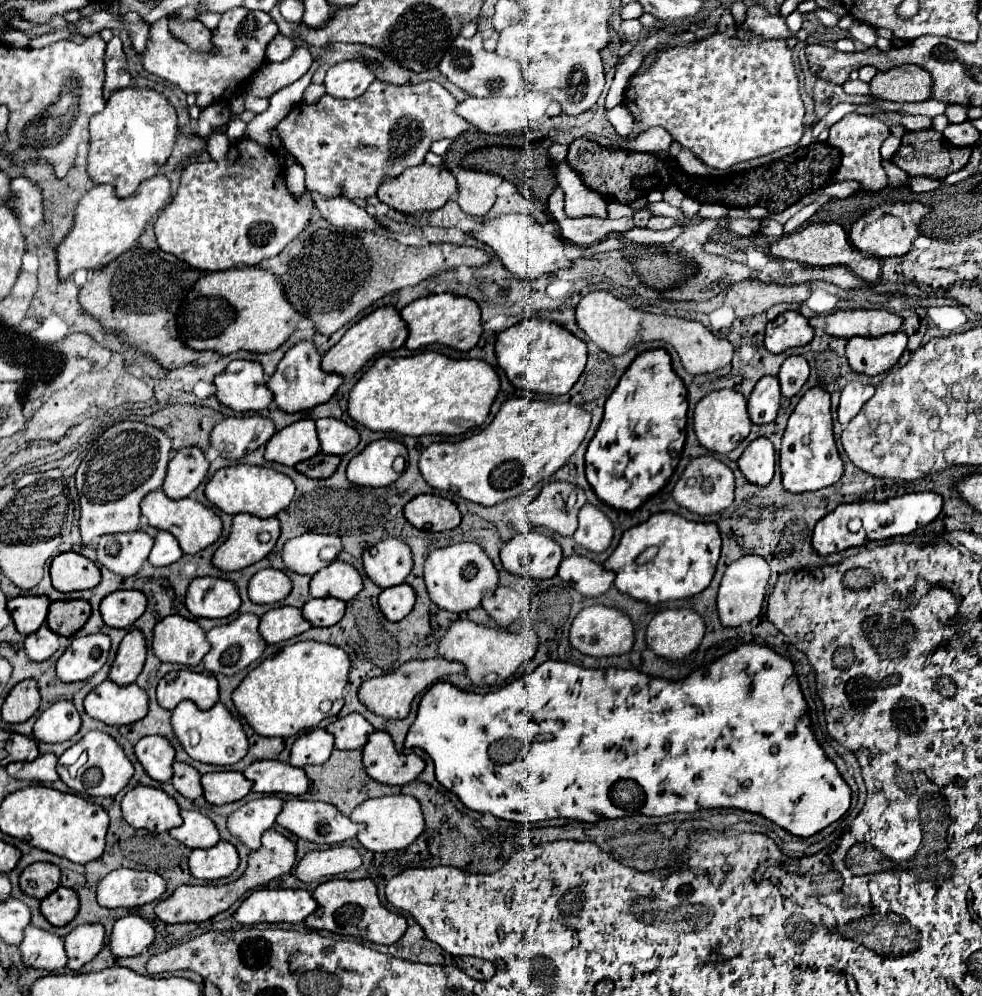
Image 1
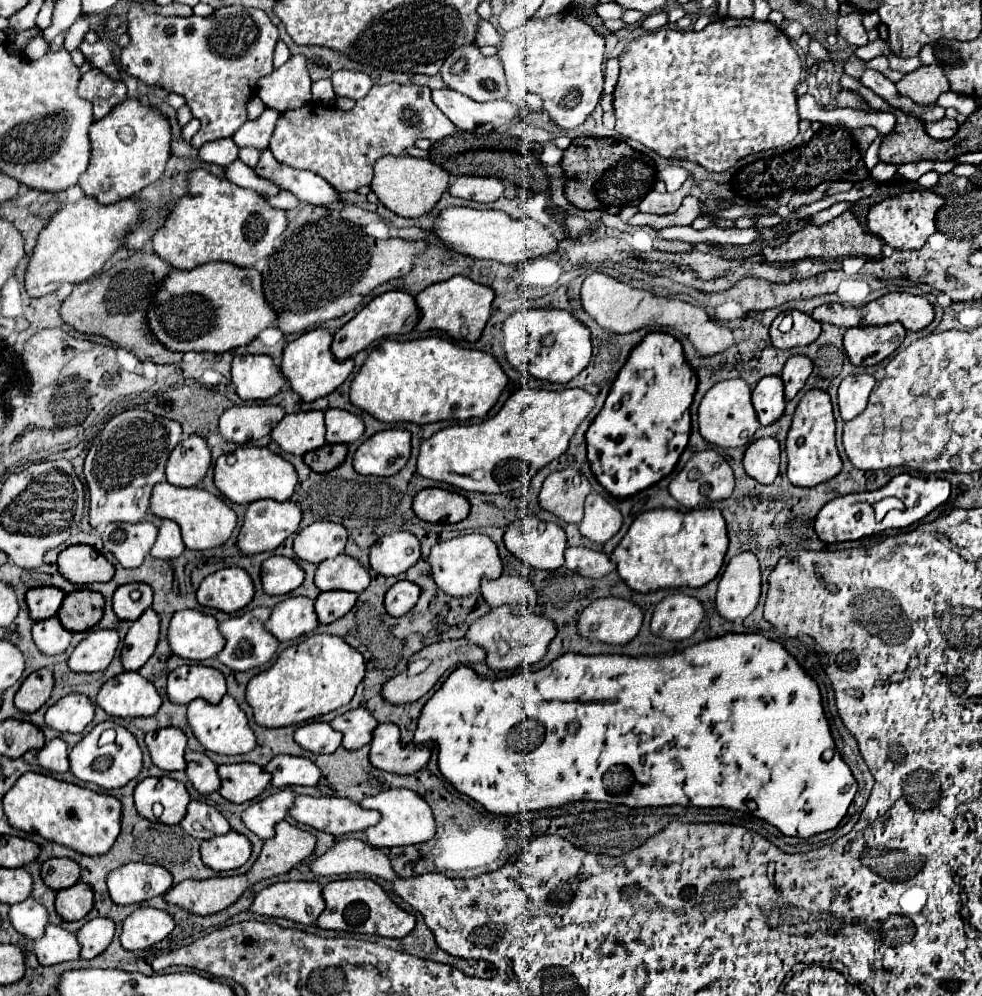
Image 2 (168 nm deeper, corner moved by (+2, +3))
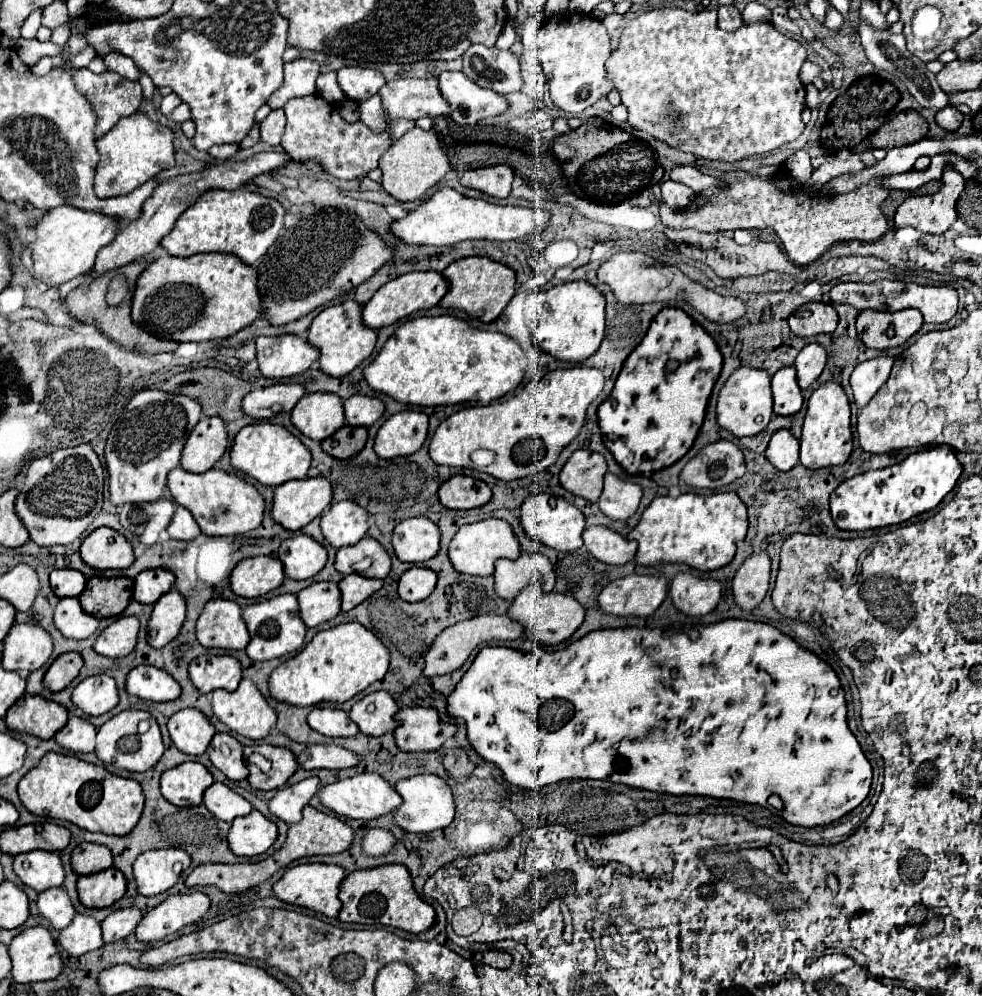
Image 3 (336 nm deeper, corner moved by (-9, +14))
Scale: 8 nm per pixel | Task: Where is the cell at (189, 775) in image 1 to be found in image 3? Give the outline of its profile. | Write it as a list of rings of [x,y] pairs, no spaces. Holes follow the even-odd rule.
[[[215,734],[209,744],[211,762],[231,780],[245,780],[249,770],[243,758],[243,746],[231,734]]]

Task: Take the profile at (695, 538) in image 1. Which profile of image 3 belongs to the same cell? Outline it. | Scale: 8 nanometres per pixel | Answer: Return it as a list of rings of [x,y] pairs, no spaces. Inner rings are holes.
[[[719,492],[711,496],[699,496],[699,494],[681,494],[677,498],[671,496],[659,496],[655,498],[643,512],[639,524],[629,532],[629,540],[637,540],[639,548],[635,554],[635,560],[643,566],[653,566],[659,562],[683,562],[697,570],[717,570],[725,564],[729,564],[735,556],[737,542],[741,542],[747,534],[747,508],[743,500],[735,492]]]

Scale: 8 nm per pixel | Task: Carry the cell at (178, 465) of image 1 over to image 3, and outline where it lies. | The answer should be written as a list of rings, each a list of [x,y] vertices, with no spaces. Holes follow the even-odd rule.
[[[203,418],[187,438],[181,466],[189,472],[207,472],[227,448],[227,428],[221,418]]]

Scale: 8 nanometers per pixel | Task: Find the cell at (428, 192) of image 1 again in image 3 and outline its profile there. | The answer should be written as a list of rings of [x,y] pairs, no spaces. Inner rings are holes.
[[[415,126],[389,146],[389,150],[379,160],[379,168],[383,170],[381,186],[395,200],[409,202],[409,200],[421,198],[431,186],[435,186],[451,170],[451,164],[447,154],[441,150],[435,130],[423,130]]]

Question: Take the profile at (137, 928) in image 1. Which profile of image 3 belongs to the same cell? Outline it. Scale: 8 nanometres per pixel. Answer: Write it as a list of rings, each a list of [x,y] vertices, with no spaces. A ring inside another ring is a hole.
[[[191,892],[183,896],[169,896],[159,906],[149,910],[139,922],[135,934],[141,942],[157,942],[169,934],[179,932],[183,926],[201,920],[211,906],[211,898],[203,892]]]

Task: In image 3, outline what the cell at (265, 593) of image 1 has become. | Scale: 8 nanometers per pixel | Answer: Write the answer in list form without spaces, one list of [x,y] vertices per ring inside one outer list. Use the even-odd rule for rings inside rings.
[[[307,534],[285,540],[279,548],[279,560],[285,564],[287,578],[313,578],[327,562],[327,550]]]

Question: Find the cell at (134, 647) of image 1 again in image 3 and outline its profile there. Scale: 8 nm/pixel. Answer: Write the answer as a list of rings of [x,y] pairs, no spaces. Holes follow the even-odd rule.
[[[171,590],[165,596],[161,596],[155,602],[149,620],[149,644],[153,648],[163,648],[165,644],[169,644],[179,634],[185,622],[185,614],[185,598],[177,590]]]

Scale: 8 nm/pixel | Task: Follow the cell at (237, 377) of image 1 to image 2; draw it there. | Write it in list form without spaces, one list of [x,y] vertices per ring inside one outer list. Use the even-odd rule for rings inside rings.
[[[236,355],[232,383],[242,401],[266,401],[280,391],[286,379],[268,355]]]

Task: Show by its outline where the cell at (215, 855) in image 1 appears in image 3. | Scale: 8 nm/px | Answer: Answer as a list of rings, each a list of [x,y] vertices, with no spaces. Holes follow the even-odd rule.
[[[253,810],[249,816],[233,820],[227,840],[237,856],[257,856],[273,846],[277,834],[277,824],[265,818],[259,810]]]

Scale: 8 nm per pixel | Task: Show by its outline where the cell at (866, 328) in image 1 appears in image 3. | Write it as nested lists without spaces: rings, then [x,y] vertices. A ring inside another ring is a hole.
[[[875,280],[875,282],[843,282],[833,286],[833,290],[829,292],[833,302],[839,304],[849,304],[857,310],[883,310],[883,312],[897,312],[897,310],[905,310],[905,308],[917,308],[925,322],[935,322],[935,324],[943,324],[949,322],[959,308],[959,300],[957,300],[957,290],[951,286],[919,286],[919,284],[905,284],[905,282],[893,282],[893,280]]]

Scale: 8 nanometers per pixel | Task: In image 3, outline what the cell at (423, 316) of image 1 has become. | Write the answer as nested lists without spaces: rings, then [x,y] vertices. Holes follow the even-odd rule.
[[[469,256],[455,260],[443,270],[443,276],[449,282],[449,292],[439,302],[443,308],[459,308],[465,310],[471,318],[479,318],[483,322],[493,322],[509,304],[517,290],[515,272],[509,266],[503,266],[495,260],[483,256]]]

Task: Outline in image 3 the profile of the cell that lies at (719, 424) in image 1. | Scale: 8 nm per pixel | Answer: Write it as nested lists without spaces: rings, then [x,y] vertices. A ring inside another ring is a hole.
[[[739,368],[725,382],[717,400],[717,422],[721,428],[733,432],[737,438],[759,434],[771,420],[773,394],[771,376],[759,368]]]

